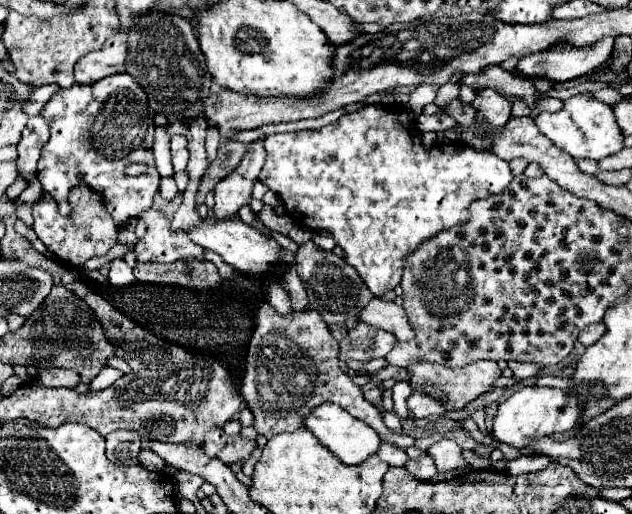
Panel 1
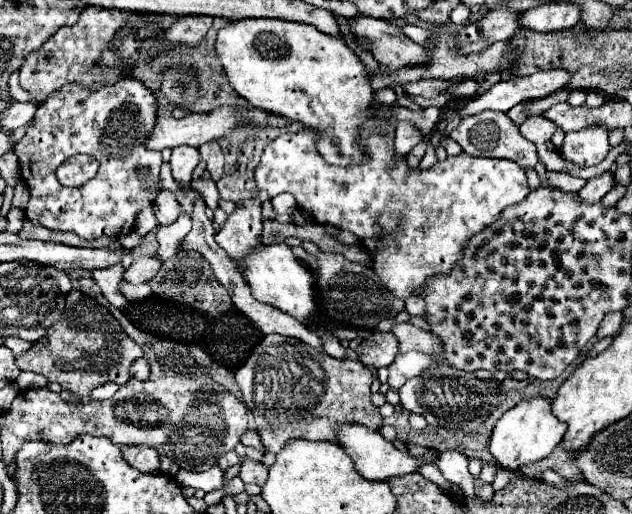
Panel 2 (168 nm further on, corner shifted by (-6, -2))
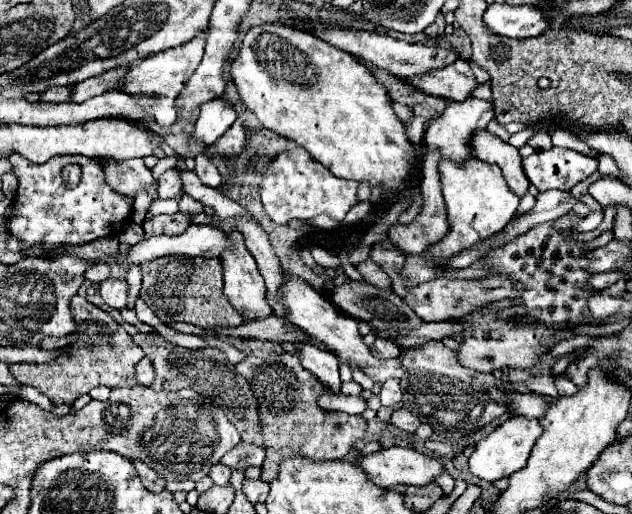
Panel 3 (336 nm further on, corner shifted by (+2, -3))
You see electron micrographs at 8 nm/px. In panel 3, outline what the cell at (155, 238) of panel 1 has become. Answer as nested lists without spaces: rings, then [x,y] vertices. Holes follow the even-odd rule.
[[[104,280],[100,284],[100,296],[104,298],[104,304],[122,310],[126,306],[126,294],[128,294],[128,284],[126,280]]]

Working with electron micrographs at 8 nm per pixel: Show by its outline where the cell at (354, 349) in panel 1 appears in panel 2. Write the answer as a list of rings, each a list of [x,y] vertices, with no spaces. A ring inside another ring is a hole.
[[[374,331],[368,339],[364,339],[356,347],[356,355],[360,363],[366,367],[388,367],[398,353],[398,341],[392,333]]]

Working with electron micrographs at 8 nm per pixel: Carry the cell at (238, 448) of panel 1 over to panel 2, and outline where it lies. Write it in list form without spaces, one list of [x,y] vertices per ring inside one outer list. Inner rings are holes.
[[[244,457],[242,459],[242,471],[240,471],[240,479],[244,483],[256,483],[256,485],[264,485],[266,477],[268,477],[268,467],[262,461],[254,461]]]

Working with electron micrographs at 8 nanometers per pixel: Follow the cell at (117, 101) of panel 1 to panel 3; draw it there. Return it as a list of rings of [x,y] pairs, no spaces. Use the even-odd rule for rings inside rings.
[[[14,154],[10,162],[16,168],[14,174],[18,176],[20,186],[14,196],[12,202],[14,210],[6,222],[6,228],[16,240],[22,242],[20,244],[22,256],[28,256],[28,252],[34,246],[44,246],[44,252],[50,252],[62,246],[78,246],[98,238],[116,236],[126,226],[132,212],[132,200],[104,186],[104,172],[100,170],[100,166],[104,166],[104,160],[64,156],[52,158],[46,164],[36,166],[32,162],[24,162],[24,158]],[[72,162],[80,164],[82,180],[78,182],[78,186],[68,188],[64,186],[62,168]]]

